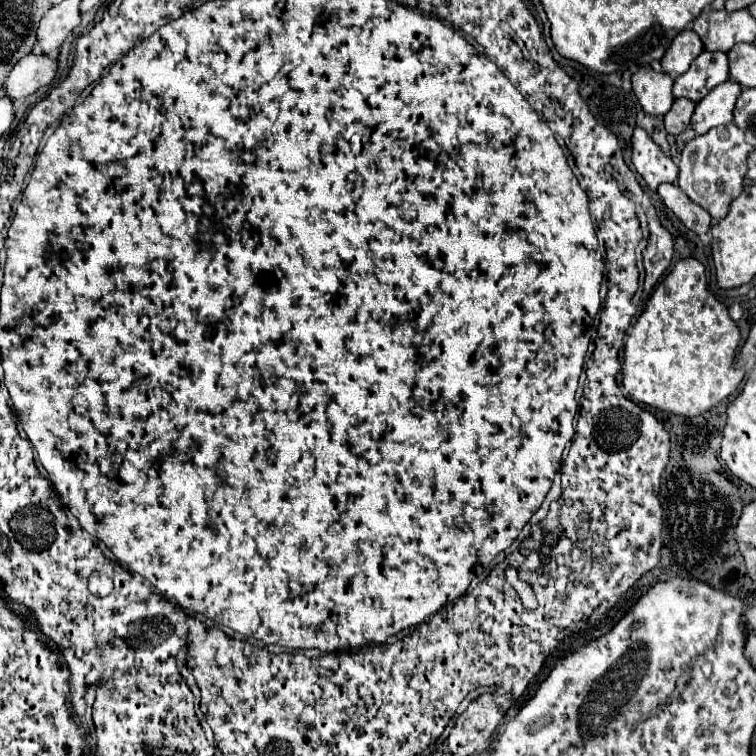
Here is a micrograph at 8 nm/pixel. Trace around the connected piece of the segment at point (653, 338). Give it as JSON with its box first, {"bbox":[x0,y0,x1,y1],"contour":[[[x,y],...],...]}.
{"bbox":[622,257,744,417],"contour":[[[686,257],[686,259],[680,259],[674,269],[664,277],[662,283],[656,285],[652,297],[646,301],[646,307],[642,311],[642,315],[638,317],[638,321],[634,323],[634,327],[628,329],[628,337],[624,339],[624,357],[622,357],[622,393],[636,401],[636,403],[644,403],[644,405],[650,405],[654,409],[660,409],[660,411],[666,411],[666,413],[674,413],[674,415],[682,415],[682,417],[694,417],[694,415],[700,415],[700,413],[706,413],[708,409],[716,407],[722,399],[726,399],[728,395],[732,395],[740,381],[744,379],[744,369],[738,369],[736,367],[736,349],[738,349],[738,343],[740,343],[740,329],[738,325],[730,319],[728,315],[728,309],[726,305],[722,305],[708,289],[708,279],[706,279],[706,267],[694,259],[694,257]]]}

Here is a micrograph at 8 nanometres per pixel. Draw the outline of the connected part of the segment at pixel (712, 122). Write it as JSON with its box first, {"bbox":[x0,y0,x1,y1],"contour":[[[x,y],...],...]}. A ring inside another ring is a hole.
{"bbox":[692,81,742,135],"contour":[[[726,81],[718,89],[710,91],[710,95],[696,105],[696,111],[692,115],[692,129],[698,135],[702,135],[702,133],[708,133],[712,127],[730,123],[732,111],[740,93],[742,93],[742,87],[738,87],[738,83],[734,81]]]}

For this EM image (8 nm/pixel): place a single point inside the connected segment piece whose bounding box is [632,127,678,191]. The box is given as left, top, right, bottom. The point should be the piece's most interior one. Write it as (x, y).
(656, 168)

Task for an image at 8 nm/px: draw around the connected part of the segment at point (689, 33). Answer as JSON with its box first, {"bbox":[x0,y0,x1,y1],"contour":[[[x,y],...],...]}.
{"bbox":[662,29,704,77],"contour":[[[686,29],[682,31],[674,43],[670,43],[666,55],[662,57],[662,69],[672,75],[672,77],[678,77],[682,75],[690,63],[704,51],[704,45],[702,45],[702,39],[698,37],[696,31],[692,29]]]}

